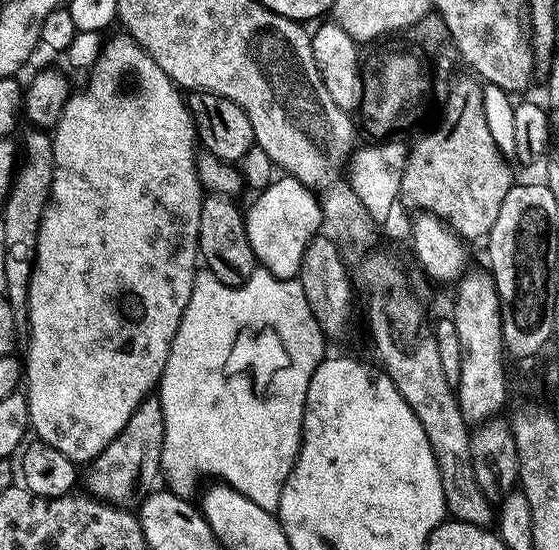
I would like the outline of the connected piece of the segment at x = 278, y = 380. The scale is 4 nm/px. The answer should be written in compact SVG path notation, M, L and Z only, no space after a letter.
M257 270L245 283L232 286L222 284L210 274L196 275L193 294L189 294L189 306L185 306L183 316L179 319L177 334L171 343L169 358L165 362L163 376L157 385L161 410L165 414L165 438L159 467L162 479L164 481L167 479L166 487L172 492L187 494L195 484L195 475L200 472L203 476L211 476L207 478L214 478L231 488L236 488L241 494L245 494L245 498L257 502L257 506L278 513L283 484L289 478L292 466L295 465L299 442L303 439L303 411L309 382L313 378L313 370L317 370L317 366L325 358L323 343L325 337L309 310L309 302L305 302L305 290L301 290L298 279L279 280L271 272Z

